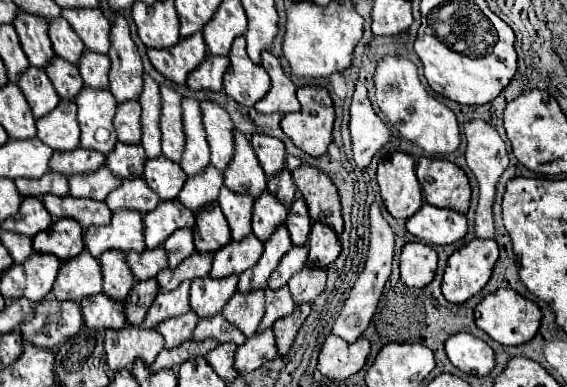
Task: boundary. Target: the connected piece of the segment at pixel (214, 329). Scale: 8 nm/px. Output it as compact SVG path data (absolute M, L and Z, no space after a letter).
M216 315L212 319L200 319L198 327L194 329L192 335L194 341L202 341L202 339L218 339L218 343L236 343L242 345L246 341L246 337L232 327L228 321L222 319L222 315Z

